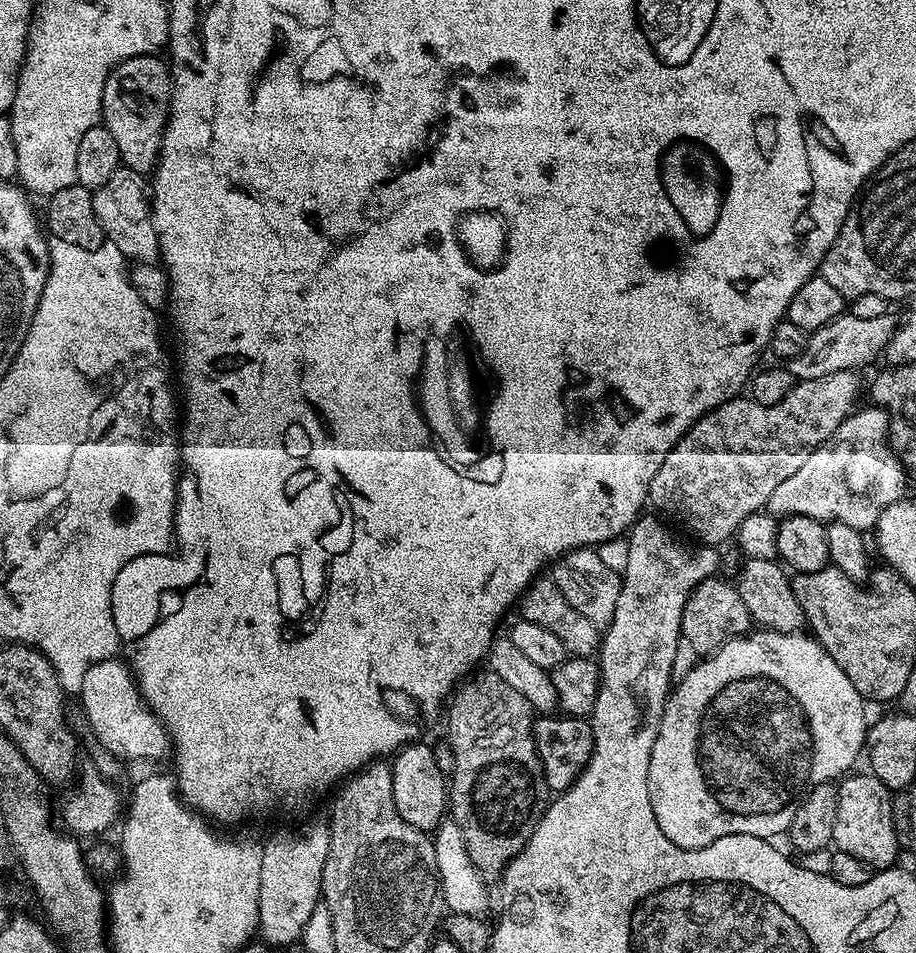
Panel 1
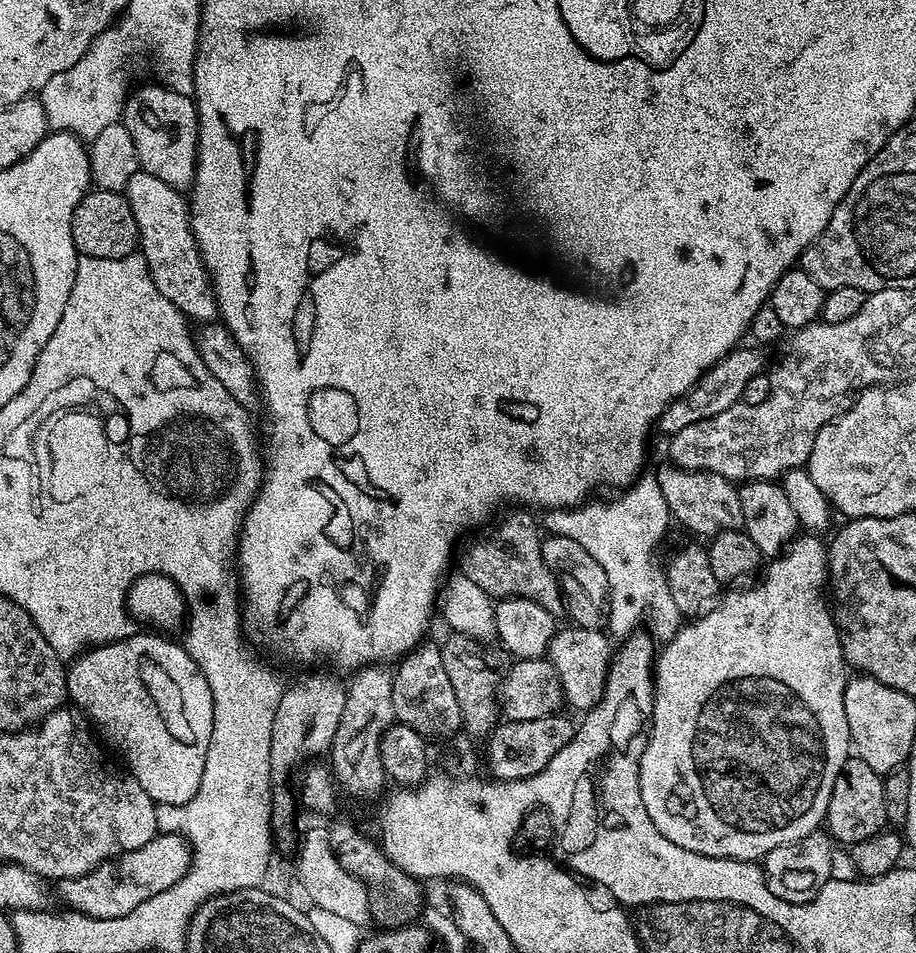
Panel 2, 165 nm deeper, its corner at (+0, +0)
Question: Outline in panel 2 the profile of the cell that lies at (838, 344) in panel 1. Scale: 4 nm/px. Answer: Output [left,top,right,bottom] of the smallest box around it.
[658,346,765,434]

